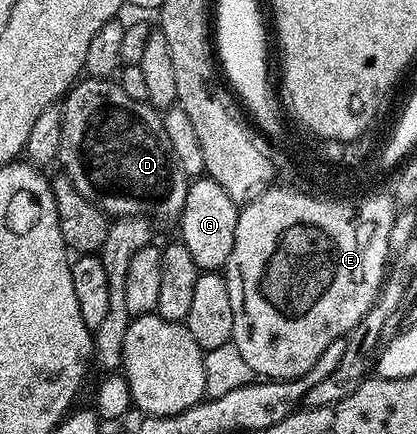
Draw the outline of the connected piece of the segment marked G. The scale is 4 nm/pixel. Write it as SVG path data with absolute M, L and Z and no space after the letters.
M209 176L194 178L188 184L185 195L185 207L179 213L177 226L181 243L189 247L189 255L193 255L193 263L201 271L219 271L226 266L229 255L233 255L233 239L237 235L237 219L240 206L229 199L225 187Z

